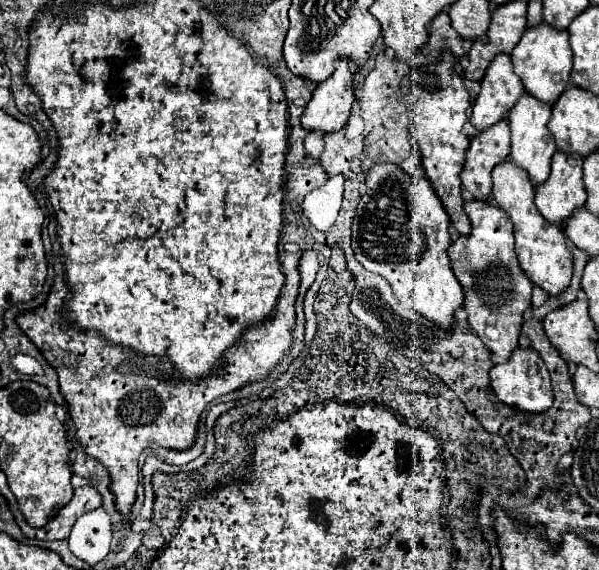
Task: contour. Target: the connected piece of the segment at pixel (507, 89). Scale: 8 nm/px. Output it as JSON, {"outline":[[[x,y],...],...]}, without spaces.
{"outline":[[[495,56],[481,82],[481,92],[473,104],[471,124],[477,128],[477,132],[483,132],[505,120],[523,92],[523,84],[515,76],[509,56]]]}

